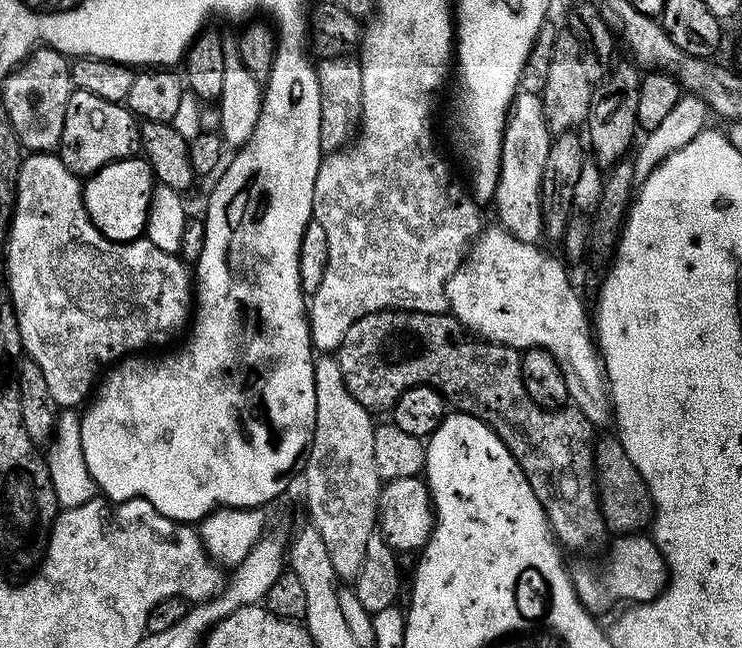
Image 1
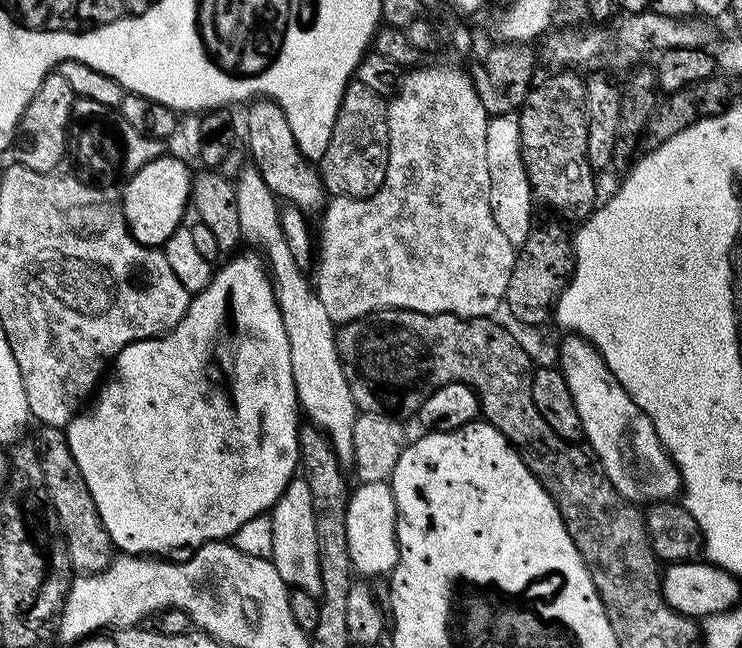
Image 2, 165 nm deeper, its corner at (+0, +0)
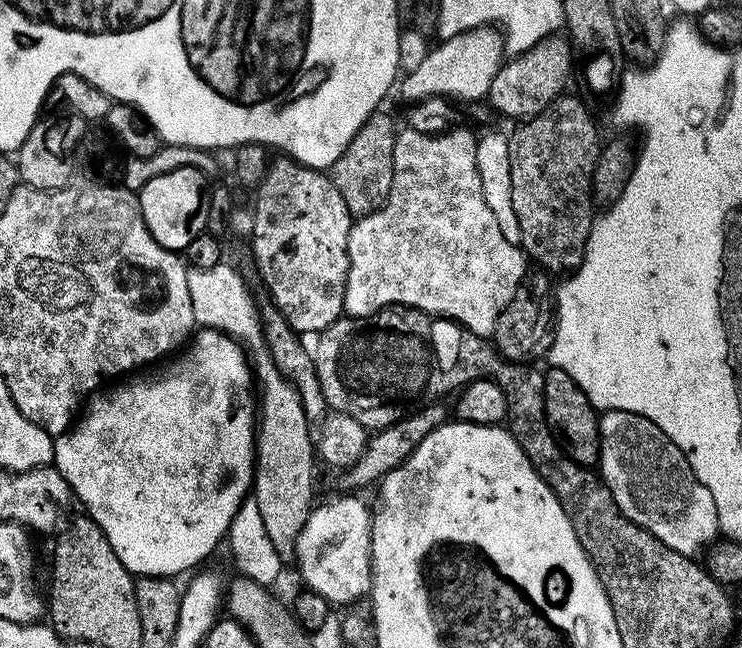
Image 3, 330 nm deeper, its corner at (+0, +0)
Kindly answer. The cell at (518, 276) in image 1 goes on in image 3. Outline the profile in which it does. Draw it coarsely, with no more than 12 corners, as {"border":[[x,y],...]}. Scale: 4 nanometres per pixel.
{"border":[[604,410],[598,475],[618,510],[692,558],[714,494],[650,418]]}

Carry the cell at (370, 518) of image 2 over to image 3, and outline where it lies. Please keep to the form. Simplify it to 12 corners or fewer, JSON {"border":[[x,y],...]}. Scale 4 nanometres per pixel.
{"border":[[317,503],[296,539],[303,587],[332,606],[372,590],[372,514]]}

